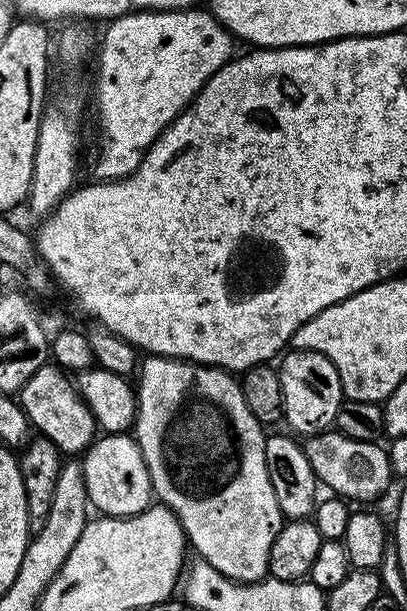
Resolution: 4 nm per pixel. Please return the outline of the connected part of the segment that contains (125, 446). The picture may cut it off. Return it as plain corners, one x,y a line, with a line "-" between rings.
123,433
101,435
85,450
80,462
90,506
107,517
134,517
151,504
153,484
136,440

